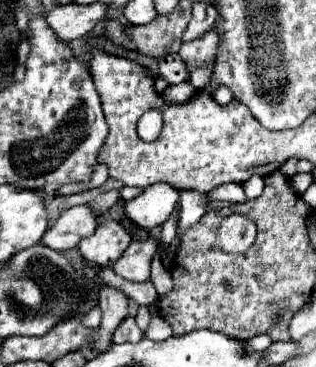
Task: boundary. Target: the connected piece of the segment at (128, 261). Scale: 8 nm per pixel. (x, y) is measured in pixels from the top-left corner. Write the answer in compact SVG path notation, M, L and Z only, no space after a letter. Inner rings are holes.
M146 239L146 241L132 241L130 247L122 253L122 257L112 265L112 269L134 283L142 283L150 279L150 263L156 253L158 241Z

